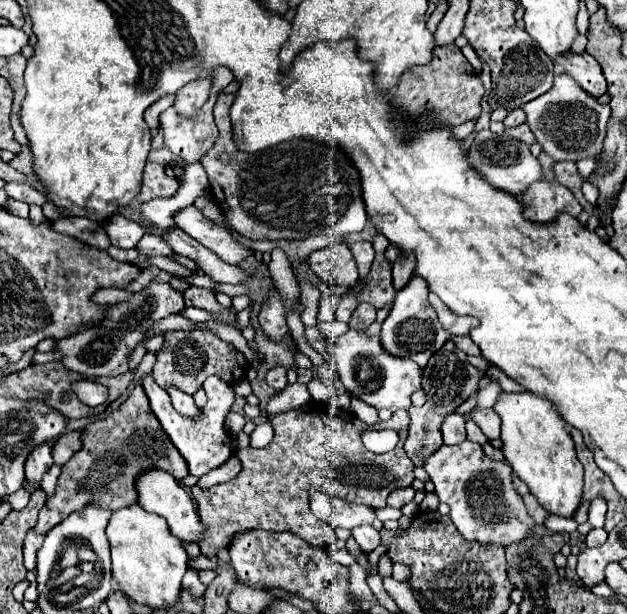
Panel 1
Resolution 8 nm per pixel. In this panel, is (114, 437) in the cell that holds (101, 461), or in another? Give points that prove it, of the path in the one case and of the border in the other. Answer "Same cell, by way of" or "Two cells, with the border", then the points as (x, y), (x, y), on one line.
Same cell, by way of (112, 452)

